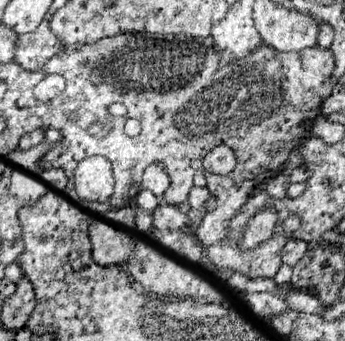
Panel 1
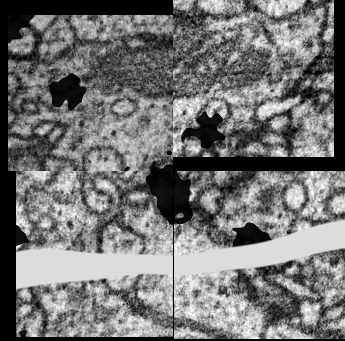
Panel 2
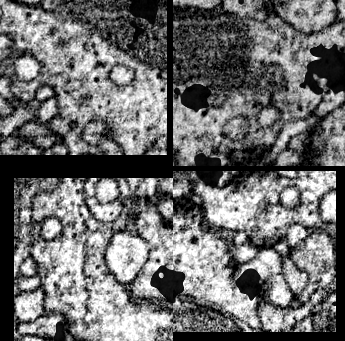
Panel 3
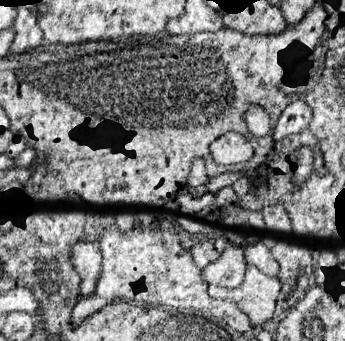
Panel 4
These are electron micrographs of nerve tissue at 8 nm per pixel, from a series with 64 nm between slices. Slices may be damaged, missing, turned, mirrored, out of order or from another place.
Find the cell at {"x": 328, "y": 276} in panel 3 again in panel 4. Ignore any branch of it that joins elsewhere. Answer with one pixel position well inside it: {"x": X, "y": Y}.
{"x": 295, "y": 269}

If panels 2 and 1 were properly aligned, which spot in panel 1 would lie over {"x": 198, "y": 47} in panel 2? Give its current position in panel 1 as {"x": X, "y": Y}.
{"x": 206, "y": 75}

